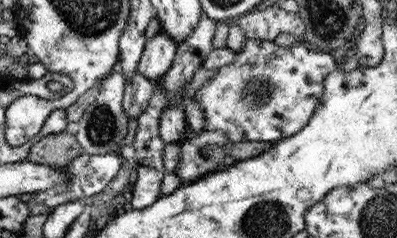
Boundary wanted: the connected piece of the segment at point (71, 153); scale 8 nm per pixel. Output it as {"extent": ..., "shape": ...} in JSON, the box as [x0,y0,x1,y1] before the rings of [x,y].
{"extent":[26,130,84,167],"shape":[[[72,130],[50,134],[41,138],[29,150],[26,160],[34,164],[65,167],[73,158],[84,152]]]}

